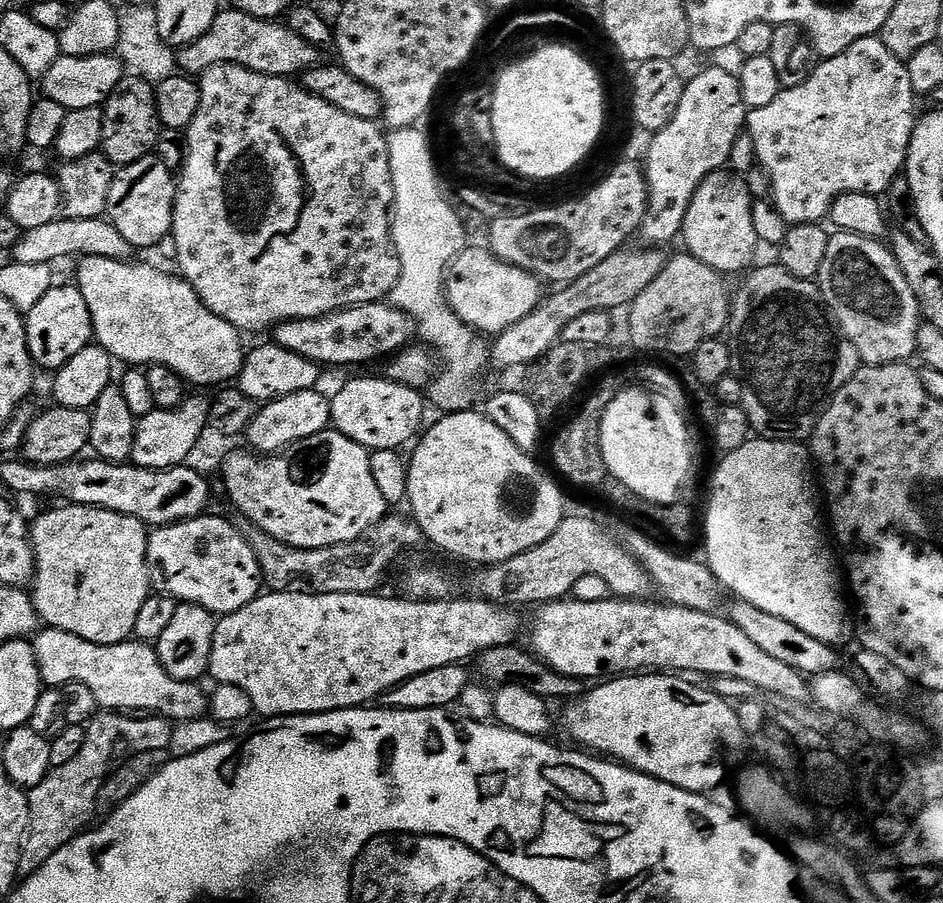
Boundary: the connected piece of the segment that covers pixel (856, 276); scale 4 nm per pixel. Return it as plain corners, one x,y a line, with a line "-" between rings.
841,231
829,235
818,283
824,294
824,303
828,305
840,331
854,342
865,365
898,364
911,361
911,356
917,355
918,330
922,323
918,298
914,298
914,290
910,290
906,274
902,274
898,262
881,241

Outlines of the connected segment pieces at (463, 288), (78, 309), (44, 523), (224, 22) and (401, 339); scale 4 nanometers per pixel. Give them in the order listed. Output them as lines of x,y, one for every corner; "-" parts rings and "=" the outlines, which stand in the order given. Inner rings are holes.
468,246
452,257
443,283
448,305
455,310
460,321
481,333
504,332
535,311
542,301
542,284
539,279
520,267
500,260
483,247
-
524,292
528,292
528,296
524,296
=
79,287
52,288
32,309
26,312
24,337
28,343
28,353
32,355
33,365
44,368
61,368
74,354
89,347
93,339
90,310
82,298
=
71,502
65,503
63,506
52,506
49,507
48,510
52,513
52,516
47,516
44,511
41,511
41,516
44,517
44,520
40,519
38,515
36,516
37,520
40,521
40,528
30,528
31,536
32,536
32,544
40,544
40,564
37,566
40,570
40,588
37,588
36,591
30,594
31,600
33,602
34,607
40,604
40,609
37,610
37,614
40,616
41,620
46,616
48,618
45,622
43,622
49,628
57,628
58,630
62,630
63,632
69,632
70,634
74,634
78,638
82,638
86,642
94,642
95,644
123,644
125,641
129,639
128,636
132,631
136,628
136,623
140,620
140,611
144,608
144,603
148,600
148,572
150,576
150,565
148,562
148,532
146,531
146,525
143,524
138,518
134,518
133,516
124,516
120,512
111,512
110,510
106,510
105,508
94,508
91,504
73,504
=
221,10
216,13
210,30
206,30
202,38
179,49
178,64
188,74
202,74
215,64
241,64
244,68
267,76
296,78
321,59
320,52
317,45
294,34
287,23
277,22
275,19
263,20
248,12
=
388,302
374,304
356,304
352,308
342,308
338,312
331,312
318,318
305,320
286,320
276,325
274,329
275,343
281,344
286,350
294,354
302,354
302,358
313,360
315,364
368,364
371,360
391,357
393,354
409,347
413,343
414,321
408,313

